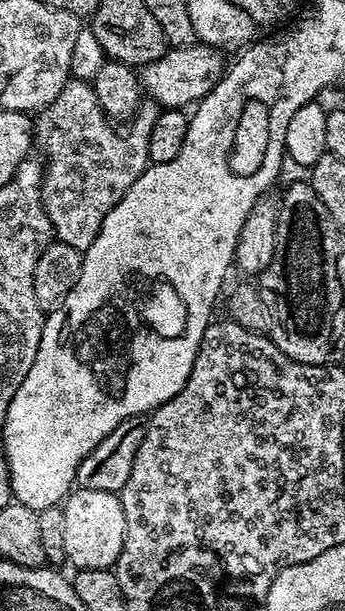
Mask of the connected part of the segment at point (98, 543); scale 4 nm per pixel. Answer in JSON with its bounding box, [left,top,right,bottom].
[62,488,126,569]

